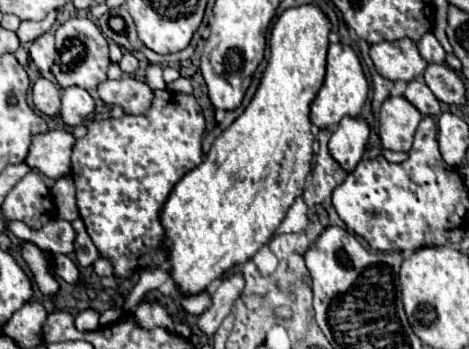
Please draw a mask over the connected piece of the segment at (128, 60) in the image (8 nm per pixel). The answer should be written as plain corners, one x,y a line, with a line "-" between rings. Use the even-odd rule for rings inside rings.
123,50
123,58
121,58
121,62
119,62
119,66
121,66
121,70
123,72
135,72
137,70
137,66
139,66
139,62
137,62
137,58
131,54
131,52
127,52
127,50

